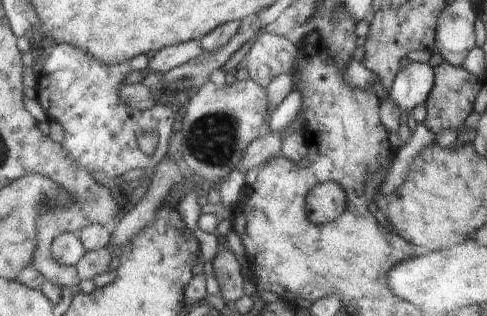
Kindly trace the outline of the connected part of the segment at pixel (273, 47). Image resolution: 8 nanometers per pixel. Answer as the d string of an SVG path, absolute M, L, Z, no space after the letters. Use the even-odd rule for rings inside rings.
M260 34L242 66L247 68L250 78L266 88L267 84L280 73L293 74L300 51L288 38L275 34Z

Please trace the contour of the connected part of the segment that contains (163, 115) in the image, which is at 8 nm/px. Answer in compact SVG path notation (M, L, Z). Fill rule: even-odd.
M58 43L43 61L37 88L37 101L52 121L59 122L64 129L64 140L60 143L70 158L85 170L92 180L94 173L120 177L130 170L155 169L167 156L168 140L174 124L174 111L166 105L154 105L139 111L125 105L119 97L122 80L133 70L146 72L149 58L135 56L123 63L104 64L96 57L84 52L76 45ZM154 132L158 138L152 156L144 154L136 138L140 134Z

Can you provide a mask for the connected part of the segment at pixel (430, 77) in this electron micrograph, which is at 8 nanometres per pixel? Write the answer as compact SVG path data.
M409 59L404 61L389 90L392 102L403 116L426 102L435 81L433 68L428 63L410 62Z

